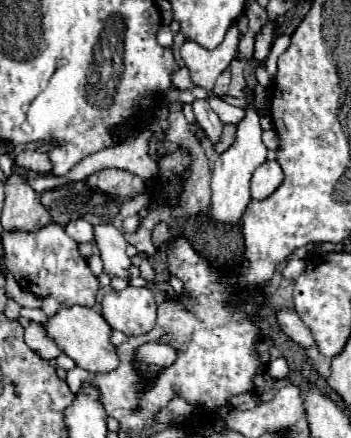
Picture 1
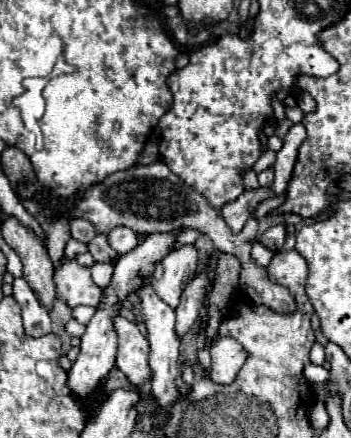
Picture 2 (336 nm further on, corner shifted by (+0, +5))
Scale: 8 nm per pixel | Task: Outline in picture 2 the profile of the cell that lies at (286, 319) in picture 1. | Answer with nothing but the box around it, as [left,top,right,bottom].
[254,193,285,220]

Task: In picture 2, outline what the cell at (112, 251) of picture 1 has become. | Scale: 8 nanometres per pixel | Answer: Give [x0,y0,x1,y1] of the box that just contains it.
[137,283,179,407]

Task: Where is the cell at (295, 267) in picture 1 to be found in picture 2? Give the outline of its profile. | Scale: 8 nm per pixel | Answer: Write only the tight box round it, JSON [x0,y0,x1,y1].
[251,241,273,267]

